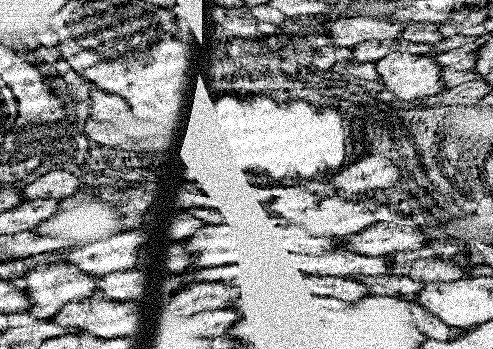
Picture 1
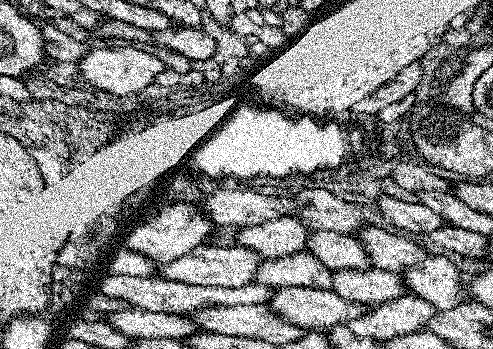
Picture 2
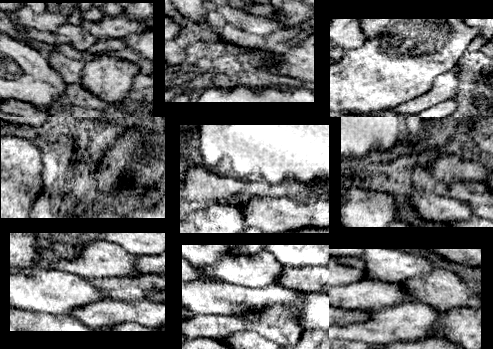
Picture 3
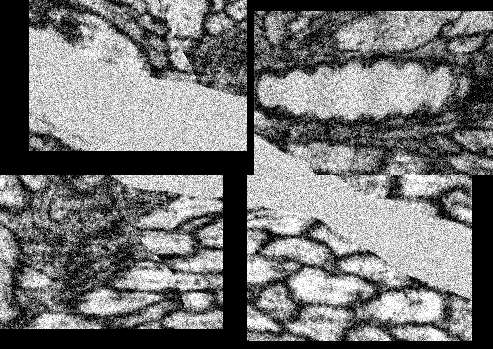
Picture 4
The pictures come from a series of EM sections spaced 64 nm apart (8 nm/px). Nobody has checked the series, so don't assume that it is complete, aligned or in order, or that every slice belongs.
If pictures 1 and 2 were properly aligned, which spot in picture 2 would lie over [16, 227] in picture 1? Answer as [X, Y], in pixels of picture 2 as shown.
[450, 220]

